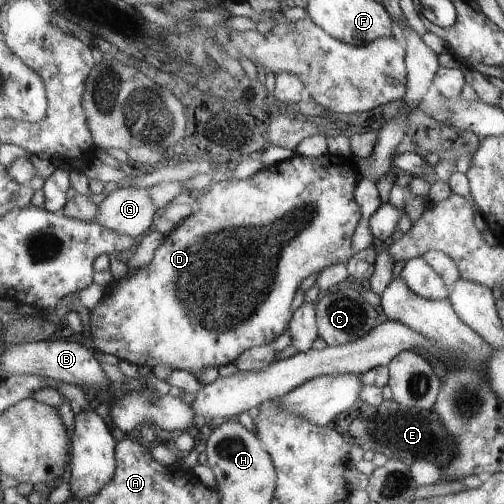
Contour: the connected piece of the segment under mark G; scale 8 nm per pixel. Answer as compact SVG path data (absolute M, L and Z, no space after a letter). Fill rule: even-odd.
M125 186L115 189L98 203L99 224L119 234L138 240L148 234L151 224L160 212L151 198L149 187Z

